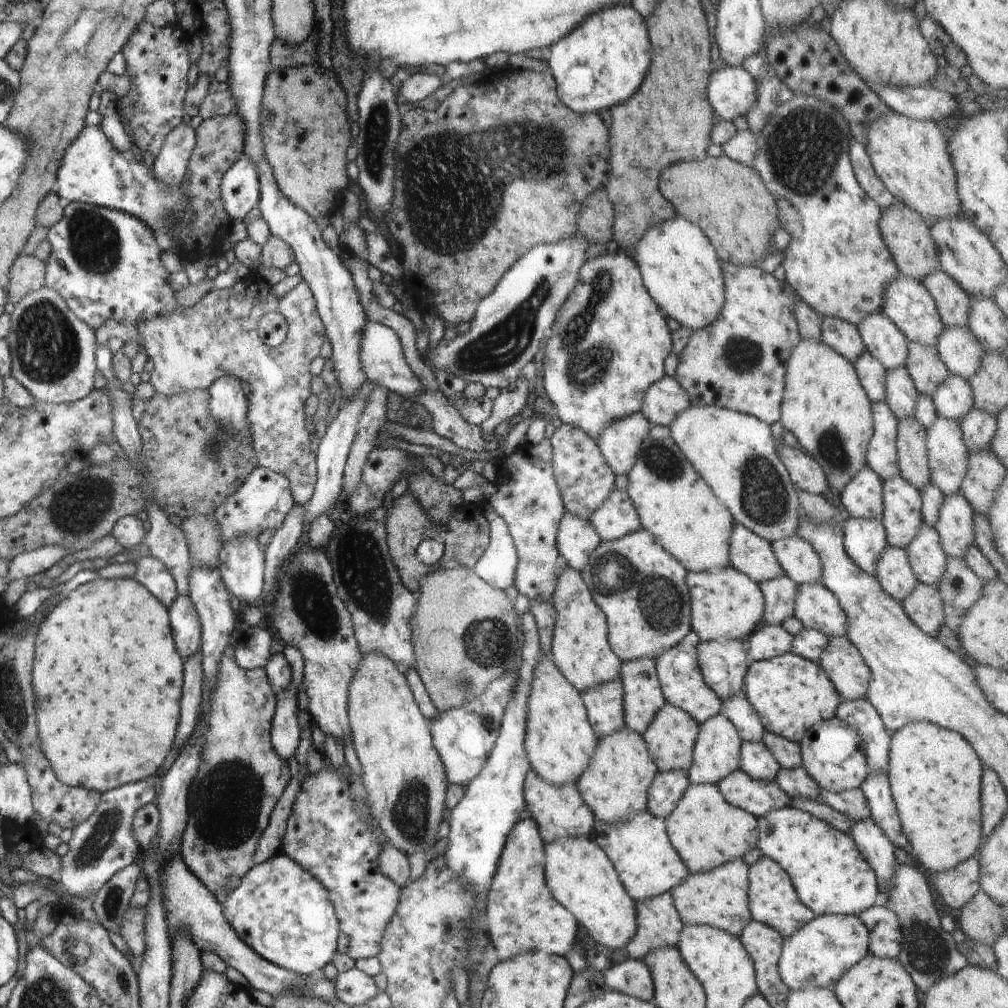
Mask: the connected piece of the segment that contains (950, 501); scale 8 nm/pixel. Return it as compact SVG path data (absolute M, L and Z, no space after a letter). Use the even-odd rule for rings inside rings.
M962 494L945 497L934 527L947 558L964 560L966 550L975 546L974 513Z

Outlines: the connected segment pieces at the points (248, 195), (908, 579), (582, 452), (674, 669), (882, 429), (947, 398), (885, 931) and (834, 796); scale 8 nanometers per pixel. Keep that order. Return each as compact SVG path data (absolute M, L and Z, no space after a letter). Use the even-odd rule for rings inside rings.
M242 153L224 173L221 184L222 202L226 214L234 220L244 220L260 202L260 183L256 164Z
M888 544L884 554L880 554L880 558L876 560L874 578L892 598L900 602L906 600L914 592L916 584L919 583L908 562L905 549L892 548Z
M556 422L550 442L553 450L553 475L561 492L565 510L589 520L592 513L602 506L615 489L615 474L604 460L597 441L578 426Z
M692 629L690 634L682 642L678 642L676 646L666 650L664 654L660 654L655 660L658 680L666 702L685 710L692 718L696 719L699 724L704 724L710 718L723 714L723 704L718 695L704 682L704 677L699 668L697 650L701 638L698 633ZM680 652L686 652L690 656L690 662L686 666L678 666L676 658Z
M885 402L871 404L871 410L874 434L868 443L866 463L886 482L901 476L896 448L898 421Z
M948 373L948 378L934 390L933 403L937 416L962 422L962 418L974 408L972 387L967 380Z
M871 906L868 910L858 915L858 918L864 922L864 926L868 928L870 944L868 944L869 952L880 958L898 959L900 954L900 942L904 940L902 930L900 930L900 920L887 906Z
M861 788L839 793L826 792L824 789L820 789L819 800L837 810L840 814L847 816L852 822L872 820L870 806L868 806Z

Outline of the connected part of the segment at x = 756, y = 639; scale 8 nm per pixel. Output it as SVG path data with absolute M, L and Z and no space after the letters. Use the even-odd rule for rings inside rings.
M762 623L747 639L749 640L750 648L748 648L749 658L754 661L770 660L771 658L780 656L781 654L792 653L792 635L784 630L782 625L772 626Z

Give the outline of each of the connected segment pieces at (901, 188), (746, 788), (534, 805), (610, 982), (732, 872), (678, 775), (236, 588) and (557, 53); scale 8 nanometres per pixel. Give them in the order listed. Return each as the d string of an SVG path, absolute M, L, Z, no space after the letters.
M890 111L870 124L865 149L878 178L895 200L916 210L925 222L942 218L962 218L962 206L957 194L957 174L948 154L947 141L934 122L912 120Z
M740 769L721 780L717 787L728 804L756 818L762 818L772 810L793 806L792 799L784 794L776 781L760 782Z
M528 770L523 786L526 806L537 822L543 841L556 842L560 838L584 838L592 836L595 816L580 796L577 784L568 782L564 786L554 786L542 780L534 770Z
M628 959L610 967L605 973L608 989L638 998L644 1002L654 1000L654 982L650 970L641 959Z
M736 858L726 866L710 870L706 874L690 874L680 886L672 888L669 893L683 924L713 926L739 937L751 919L748 904L748 869L749 866L743 858Z
M684 770L656 773L656 778L648 789L650 814L666 820L676 808L676 804L680 804L680 798L684 796L688 786L690 786L688 773Z
M236 538L223 544L218 570L232 598L254 606L264 590L265 553L257 538Z
M630 4L612 6L608 10L600 10L598 14L592 14L582 25L562 40L554 42L547 50L546 61L556 80L556 90L560 100L574 112L599 114L603 108L610 110L628 96L632 96L634 90L642 84L642 78L650 66L652 46L648 38L644 18Z

